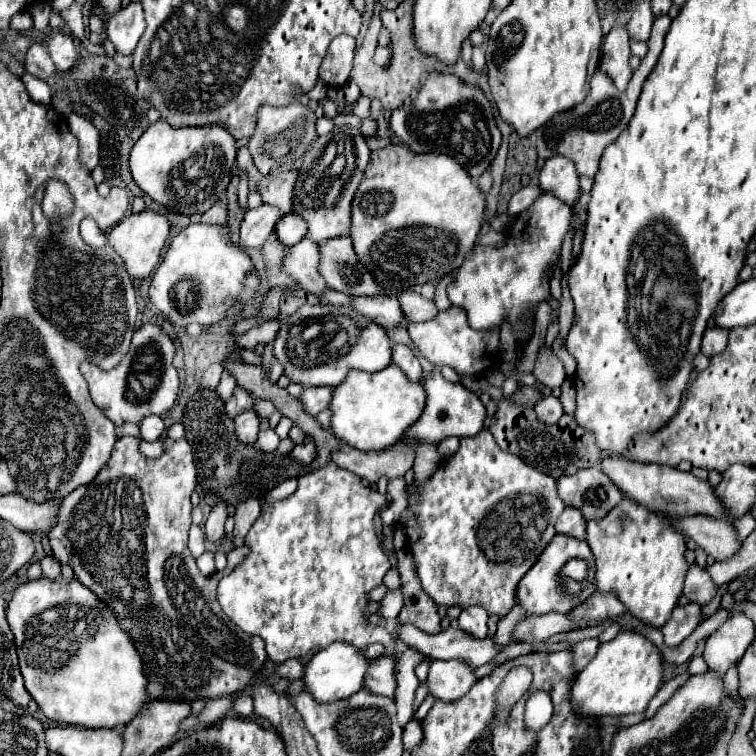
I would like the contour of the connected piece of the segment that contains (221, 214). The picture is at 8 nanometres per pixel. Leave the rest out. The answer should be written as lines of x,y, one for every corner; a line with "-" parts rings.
219,200
213,208
209,208
203,218
201,218
203,224
227,224
227,206
223,200

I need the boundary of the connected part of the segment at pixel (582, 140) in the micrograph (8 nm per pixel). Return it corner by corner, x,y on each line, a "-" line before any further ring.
667,14
659,16
655,20
653,32
647,40
649,52
641,60
641,66
633,72
631,82
629,82
625,92
617,90
613,86
613,82
609,82
609,76
605,72
597,70
591,78
591,90
581,104
573,106
571,110
561,112
561,114
555,114
545,126
535,130
535,138
537,138
535,148
537,148
539,158
551,158
551,156
557,156
557,154
567,156
575,162
575,168
577,168
579,174
585,174
585,176
597,174
599,158
601,158
605,146
611,144
613,140
617,140
617,136
625,130
625,126
629,124
629,120
635,112
635,106
637,106
637,100
639,100
639,94
641,94
641,86
643,86
645,78
649,76
649,72
653,70
653,66
657,64
657,58
659,58
661,48
663,48
663,38
669,30
669,24
671,24
671,18

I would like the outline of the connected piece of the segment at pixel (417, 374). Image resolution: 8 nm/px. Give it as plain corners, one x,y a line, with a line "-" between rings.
391,344
393,350
393,364
397,364
413,382
421,380
421,364
419,358
413,354
413,350
409,346
403,344

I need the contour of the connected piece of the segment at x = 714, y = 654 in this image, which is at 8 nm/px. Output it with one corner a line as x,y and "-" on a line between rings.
729,612
729,618
723,622
721,628
717,628
707,640
703,658
711,670
719,674
719,678
725,676
727,668
733,662
739,662
745,654
745,650
751,646
755,638
755,626
753,620
745,614

